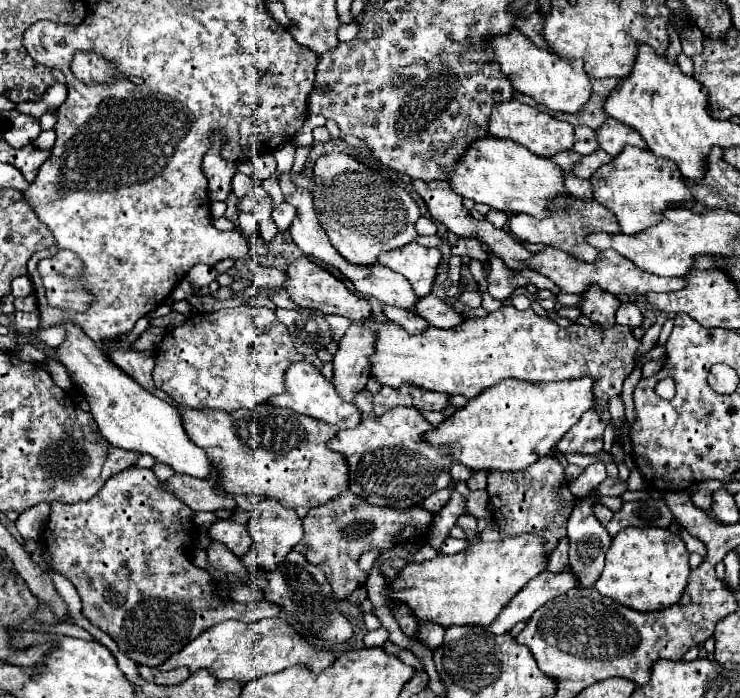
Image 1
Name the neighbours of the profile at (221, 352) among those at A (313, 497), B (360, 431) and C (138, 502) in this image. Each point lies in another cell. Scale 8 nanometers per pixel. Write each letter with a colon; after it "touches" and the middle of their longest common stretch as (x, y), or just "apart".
A: touches (224, 409)
B: apart
C: apart

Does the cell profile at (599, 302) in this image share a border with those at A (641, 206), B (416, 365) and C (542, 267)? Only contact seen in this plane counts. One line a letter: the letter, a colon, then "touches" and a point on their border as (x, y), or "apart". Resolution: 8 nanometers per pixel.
A: apart
B: touches (605, 327)
C: touches (600, 290)

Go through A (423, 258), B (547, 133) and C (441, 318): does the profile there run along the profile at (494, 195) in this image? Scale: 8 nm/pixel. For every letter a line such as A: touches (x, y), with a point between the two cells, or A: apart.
A: apart
B: touches (520, 144)
C: apart

